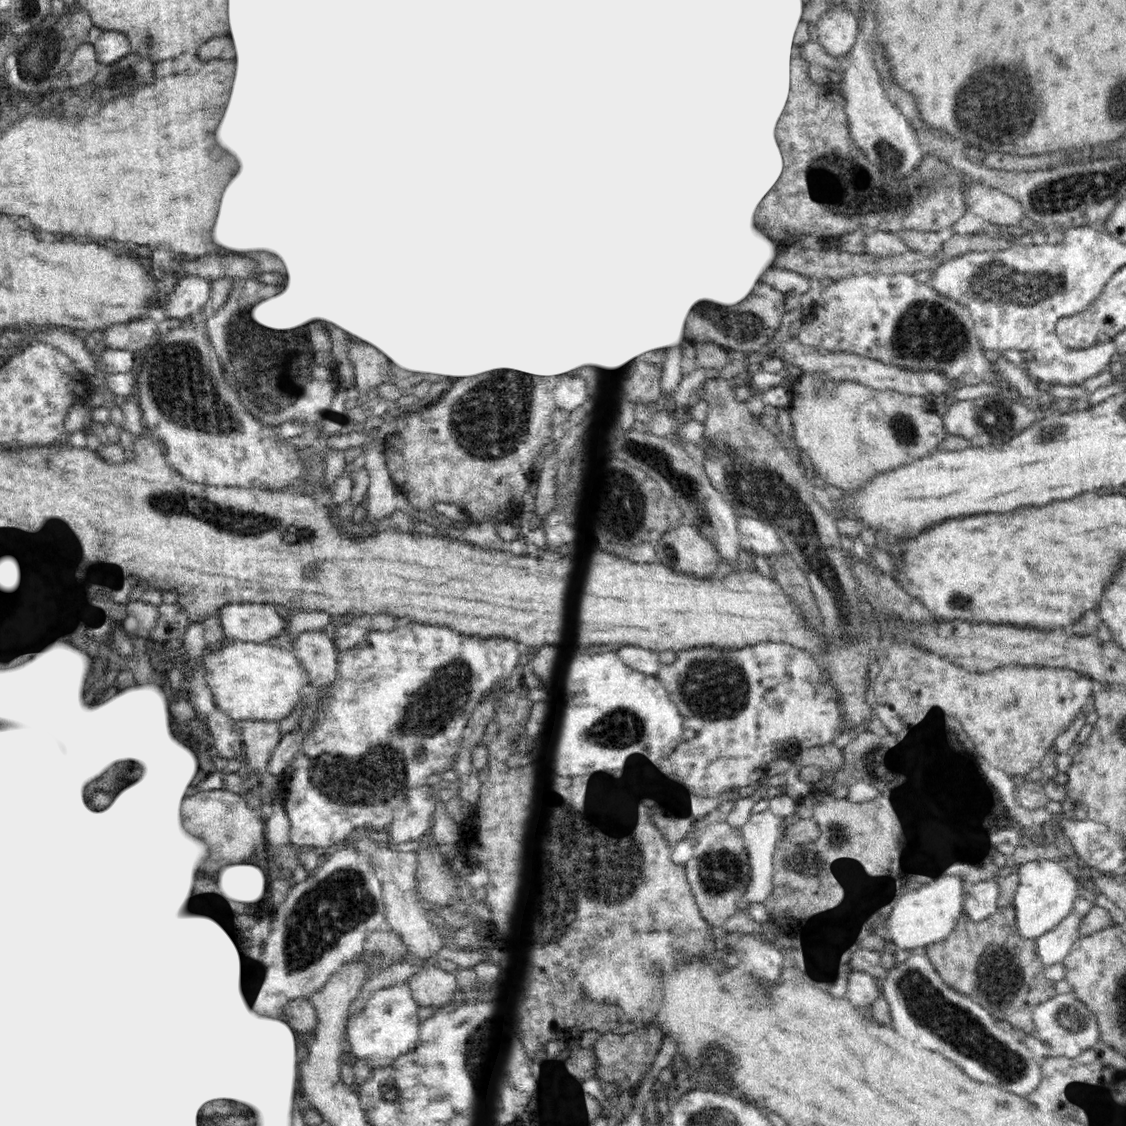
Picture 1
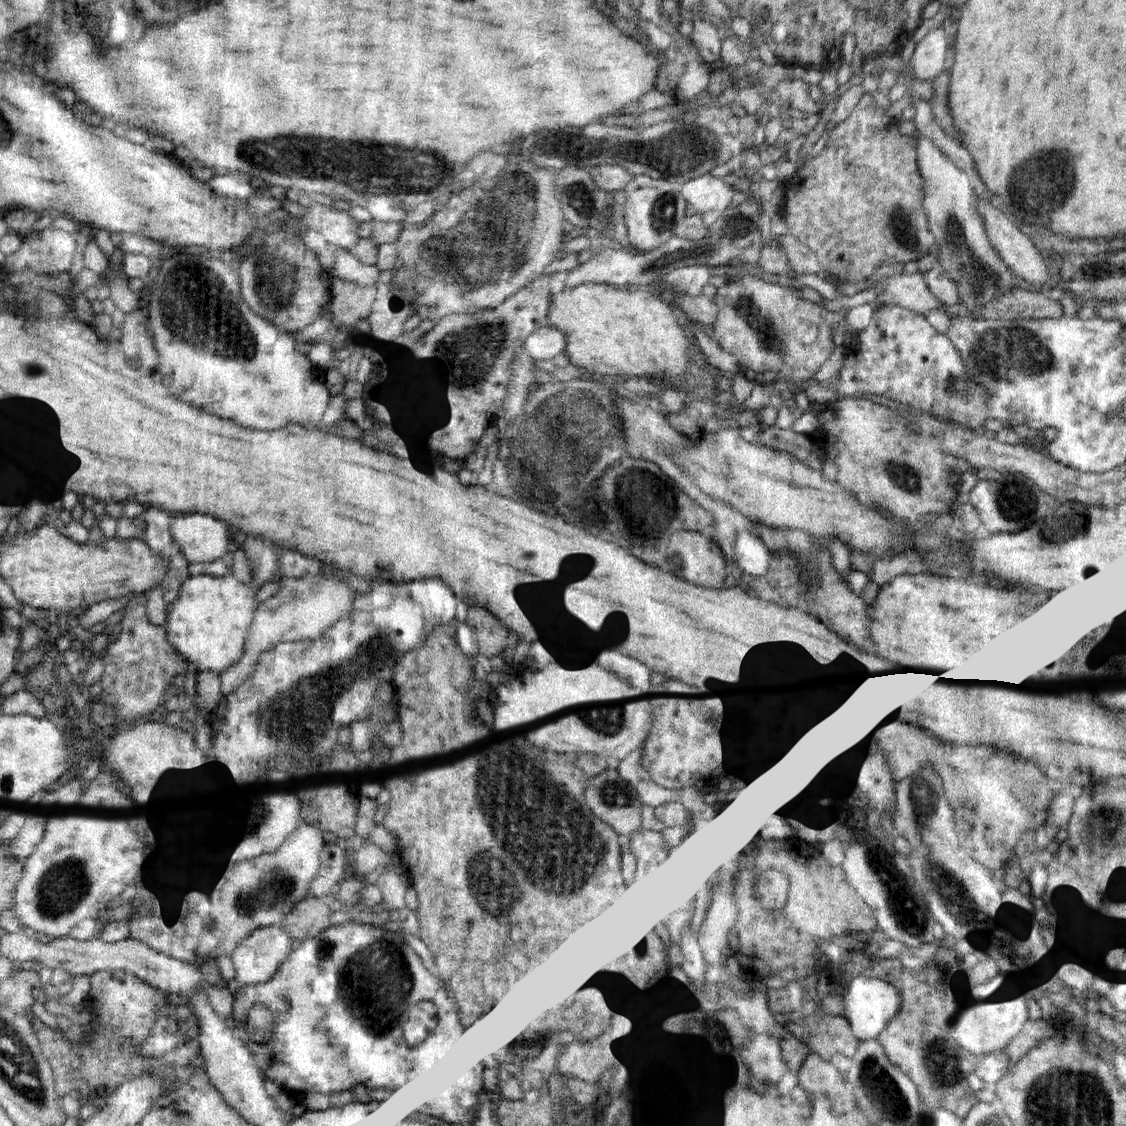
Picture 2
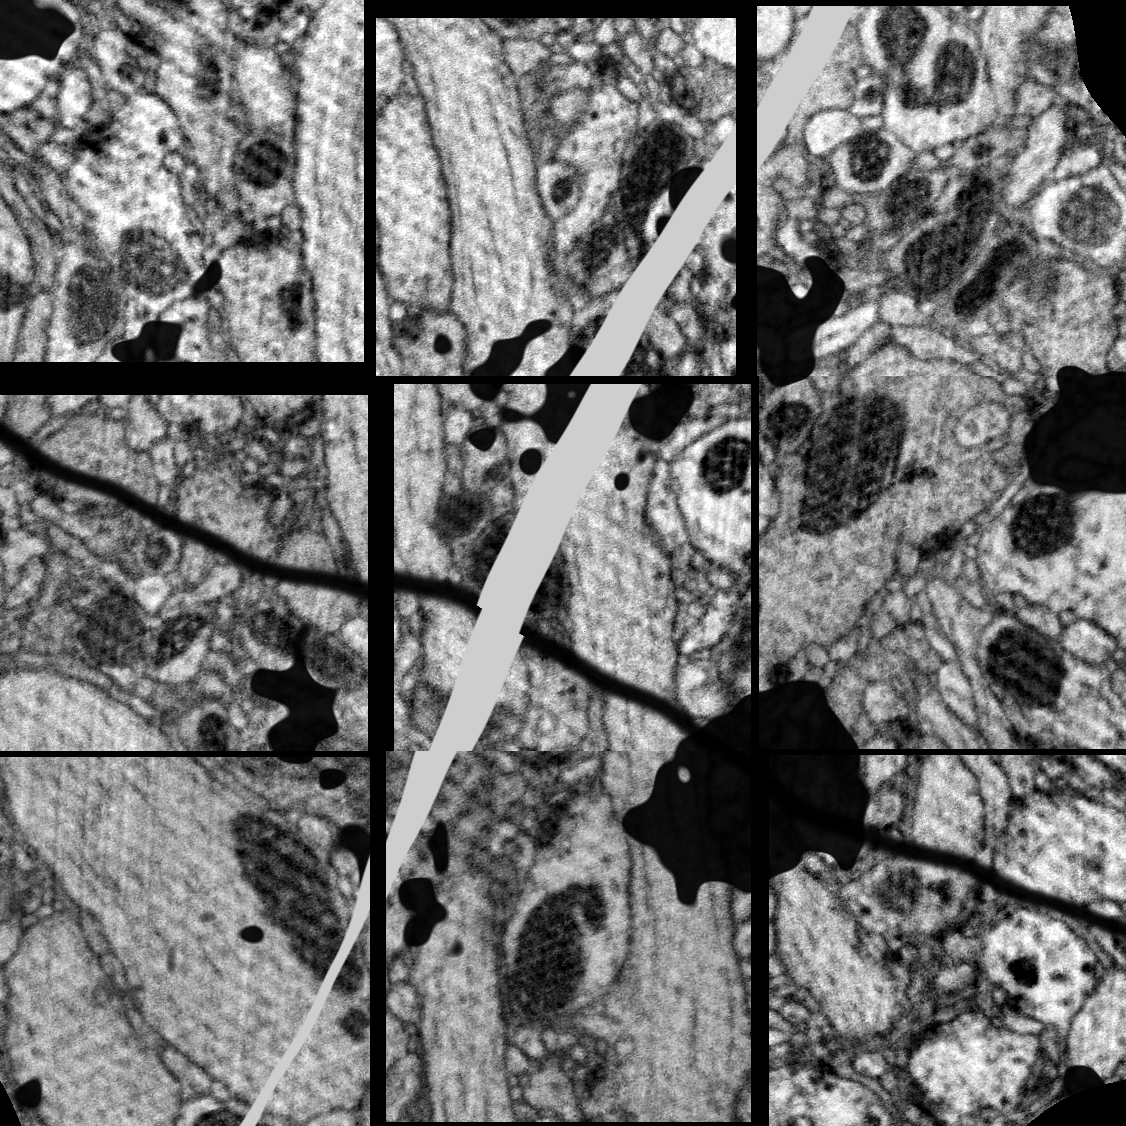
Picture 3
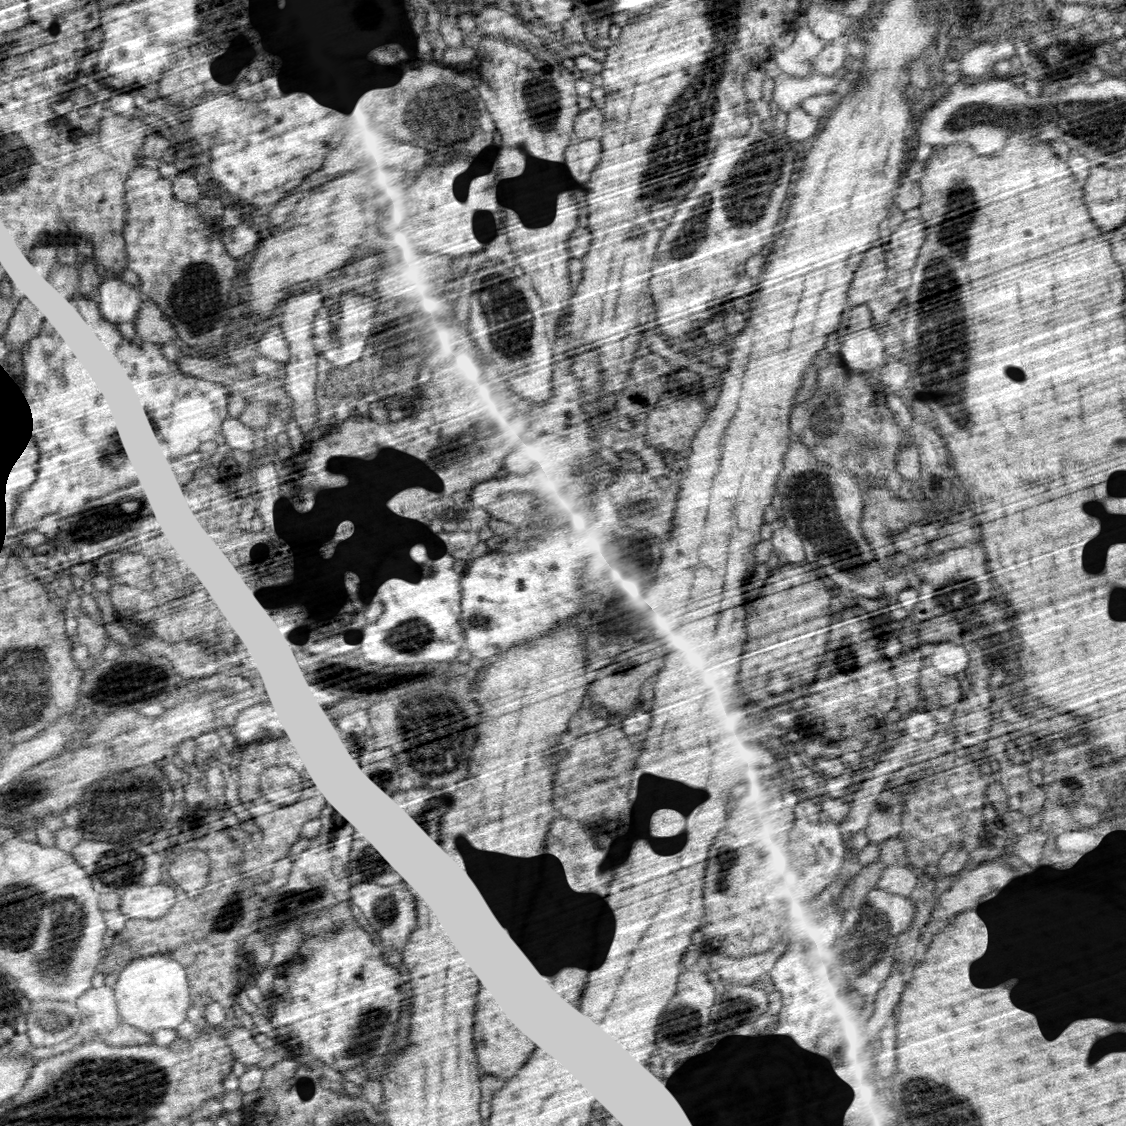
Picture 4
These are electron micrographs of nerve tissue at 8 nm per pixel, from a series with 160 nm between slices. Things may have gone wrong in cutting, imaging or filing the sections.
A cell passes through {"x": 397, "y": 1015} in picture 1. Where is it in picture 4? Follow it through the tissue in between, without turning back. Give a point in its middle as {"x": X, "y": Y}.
{"x": 119, "y": 302}

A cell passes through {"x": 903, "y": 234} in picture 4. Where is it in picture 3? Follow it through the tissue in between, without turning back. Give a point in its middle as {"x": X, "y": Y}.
{"x": 398, "y": 927}

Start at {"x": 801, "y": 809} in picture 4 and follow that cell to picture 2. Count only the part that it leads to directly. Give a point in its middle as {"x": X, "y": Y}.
{"x": 900, "y": 356}

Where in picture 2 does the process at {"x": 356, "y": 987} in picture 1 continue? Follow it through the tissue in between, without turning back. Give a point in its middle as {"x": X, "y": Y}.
{"x": 228, "y": 1062}

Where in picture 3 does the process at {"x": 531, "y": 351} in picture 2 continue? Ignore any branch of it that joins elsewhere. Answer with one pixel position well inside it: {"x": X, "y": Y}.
{"x": 357, "y": 633}

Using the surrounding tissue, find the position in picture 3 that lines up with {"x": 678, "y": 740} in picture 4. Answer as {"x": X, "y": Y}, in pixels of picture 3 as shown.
{"x": 410, "y": 437}

